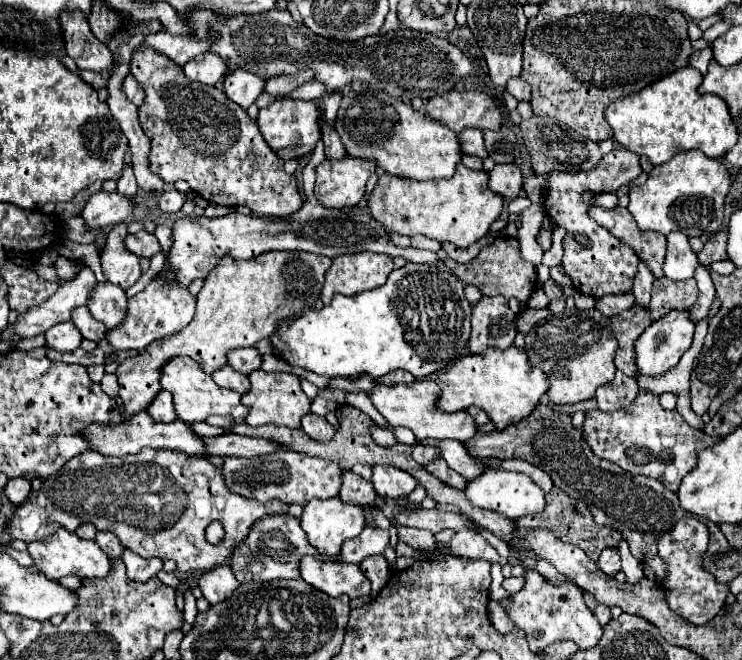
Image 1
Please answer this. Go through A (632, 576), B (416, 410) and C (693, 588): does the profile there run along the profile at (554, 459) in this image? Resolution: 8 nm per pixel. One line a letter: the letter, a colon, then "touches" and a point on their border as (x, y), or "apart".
A: touches (631, 552)
B: touches (471, 438)
C: touches (668, 531)

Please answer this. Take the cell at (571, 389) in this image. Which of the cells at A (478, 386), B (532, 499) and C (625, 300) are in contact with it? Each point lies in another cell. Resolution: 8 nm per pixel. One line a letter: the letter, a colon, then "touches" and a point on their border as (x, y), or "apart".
A: touches (539, 369)
B: apart
C: touches (601, 312)

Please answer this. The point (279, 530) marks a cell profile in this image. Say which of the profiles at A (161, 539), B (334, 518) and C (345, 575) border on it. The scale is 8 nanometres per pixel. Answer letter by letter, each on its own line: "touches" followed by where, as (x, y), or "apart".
A: touches (250, 529)
B: touches (311, 544)
C: touches (315, 557)

